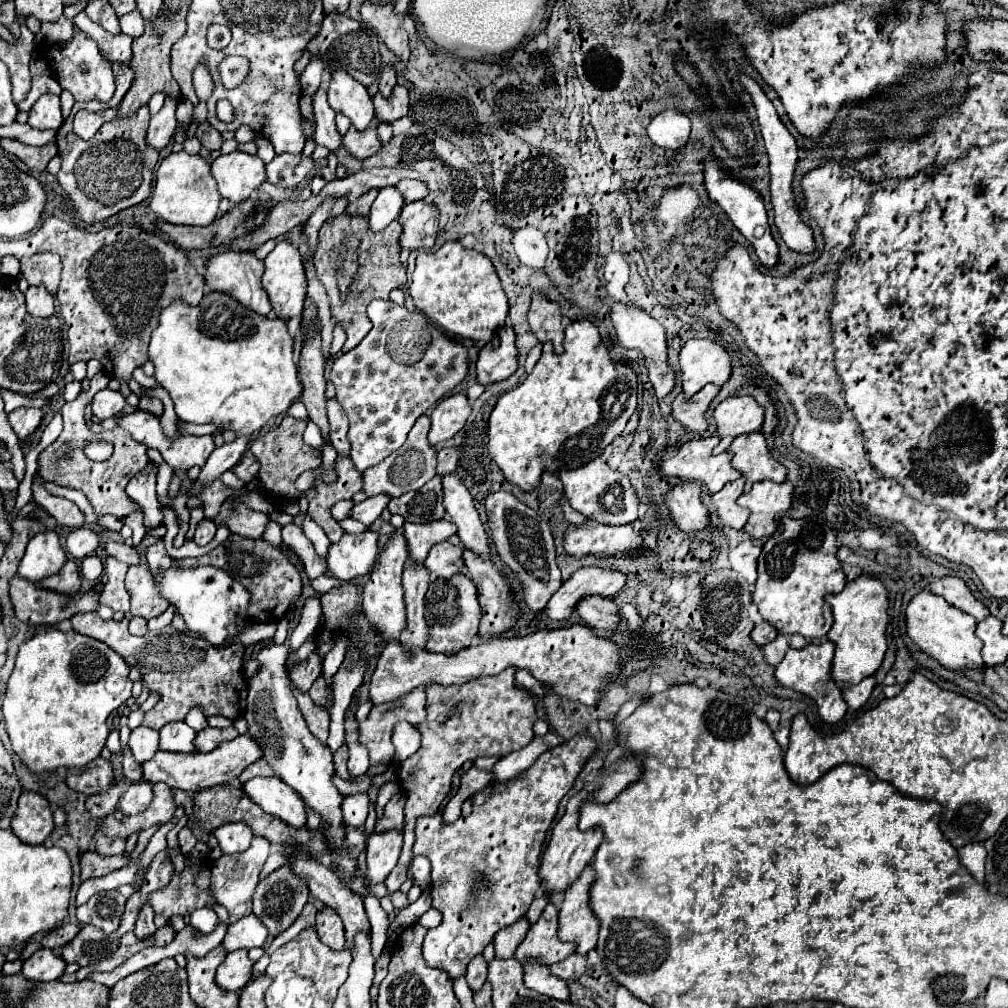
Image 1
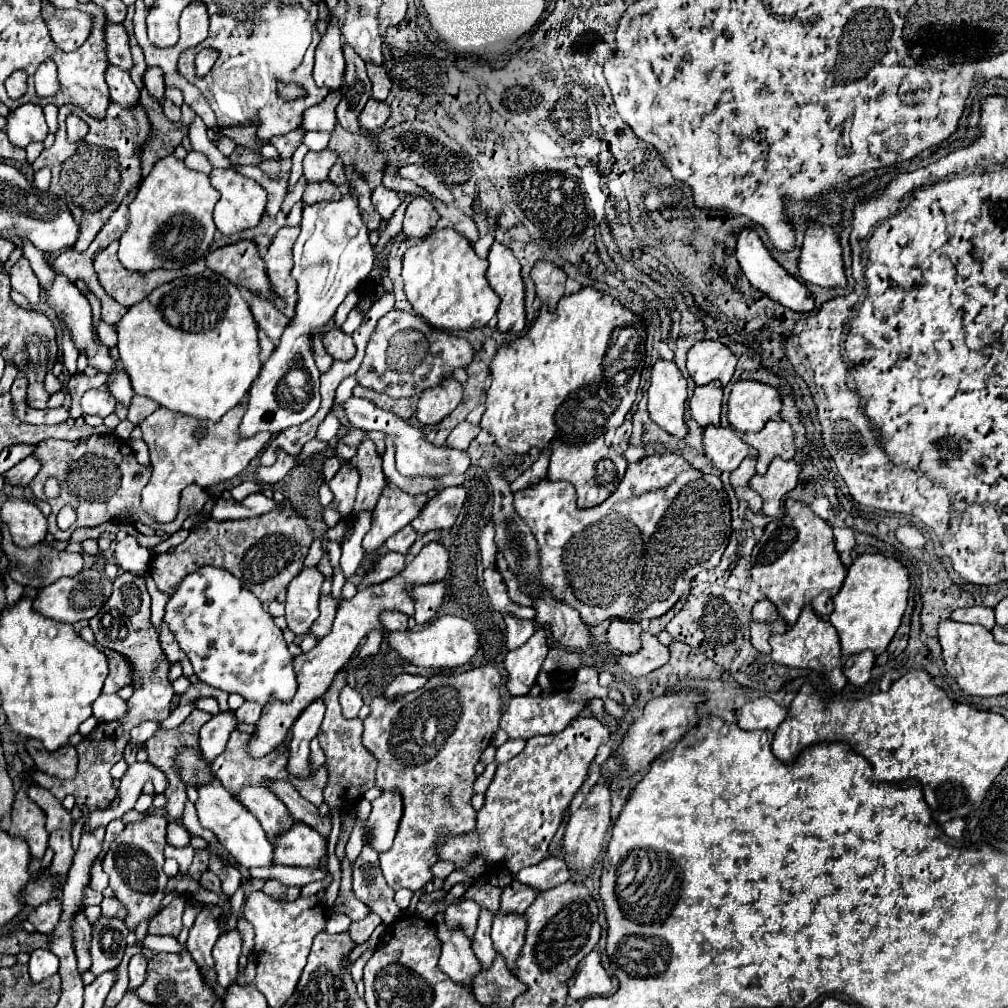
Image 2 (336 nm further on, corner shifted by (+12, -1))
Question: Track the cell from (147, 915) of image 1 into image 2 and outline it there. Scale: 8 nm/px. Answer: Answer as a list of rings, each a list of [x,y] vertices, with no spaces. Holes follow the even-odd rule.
[[[133,956],[129,962],[129,990],[135,990],[145,982],[145,968],[147,960],[141,956]]]

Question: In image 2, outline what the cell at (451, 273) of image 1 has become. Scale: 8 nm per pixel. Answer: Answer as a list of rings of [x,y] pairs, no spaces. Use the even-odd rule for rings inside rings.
[[[453,228],[431,232],[403,256],[405,294],[413,310],[433,328],[471,330],[483,328],[499,308],[499,296],[491,290],[487,278],[487,260],[481,260],[469,240]]]

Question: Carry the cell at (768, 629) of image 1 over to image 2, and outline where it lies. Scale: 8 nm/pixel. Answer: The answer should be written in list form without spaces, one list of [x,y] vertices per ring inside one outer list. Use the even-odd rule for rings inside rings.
[[[765,598],[765,600],[759,600],[755,606],[753,606],[753,620],[755,622],[773,622],[779,618],[779,612],[777,608]]]

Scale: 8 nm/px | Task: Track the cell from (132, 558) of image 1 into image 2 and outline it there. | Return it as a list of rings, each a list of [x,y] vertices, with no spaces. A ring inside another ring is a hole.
[[[213,566],[189,574],[165,608],[165,622],[181,650],[189,656],[195,676],[227,694],[241,694],[261,706],[279,700],[291,702],[297,690],[293,656],[283,632],[261,602],[229,572]]]

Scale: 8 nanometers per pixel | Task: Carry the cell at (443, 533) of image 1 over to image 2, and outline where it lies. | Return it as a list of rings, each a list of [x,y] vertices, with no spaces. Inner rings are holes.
[[[449,486],[439,490],[435,498],[429,500],[429,504],[421,510],[421,514],[411,522],[419,534],[425,534],[429,530],[443,530],[451,528],[455,524],[455,518],[465,502],[467,494],[463,486]]]

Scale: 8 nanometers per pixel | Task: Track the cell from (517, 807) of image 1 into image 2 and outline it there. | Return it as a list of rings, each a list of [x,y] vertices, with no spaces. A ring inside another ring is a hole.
[[[593,716],[573,718],[559,734],[529,738],[521,754],[517,754],[509,762],[499,764],[497,774],[489,790],[485,792],[485,806],[477,812],[477,828],[465,836],[447,838],[447,842],[439,846],[439,858],[457,862],[457,868],[465,868],[473,860],[473,854],[485,856],[491,864],[503,864],[505,868],[509,868],[513,876],[517,876],[521,868],[541,862],[543,856],[547,856],[549,842],[555,836],[575,792],[581,788],[581,784],[587,778],[589,764],[593,762],[599,746],[607,742],[609,742],[609,730],[605,730],[605,726]]]

